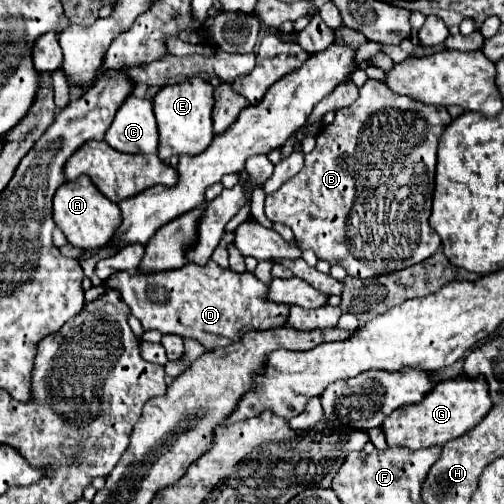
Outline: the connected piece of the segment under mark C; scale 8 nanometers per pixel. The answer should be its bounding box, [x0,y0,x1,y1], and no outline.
[106,95,158,153]

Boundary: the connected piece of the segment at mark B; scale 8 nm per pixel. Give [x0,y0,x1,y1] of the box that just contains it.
[266,79,452,279]

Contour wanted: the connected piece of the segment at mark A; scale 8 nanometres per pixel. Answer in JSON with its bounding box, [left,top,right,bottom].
[54,177,122,251]

